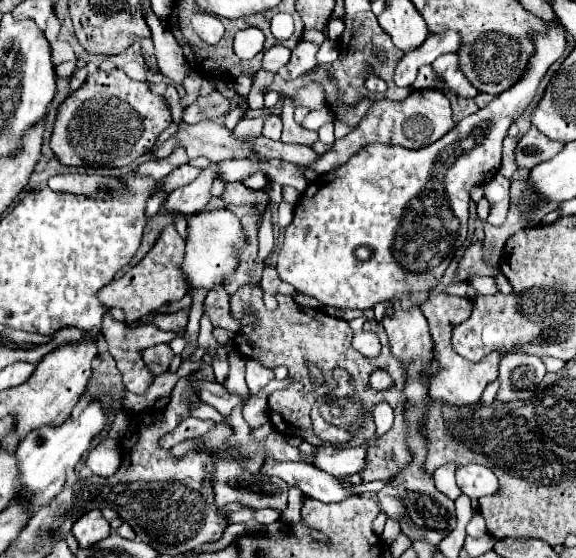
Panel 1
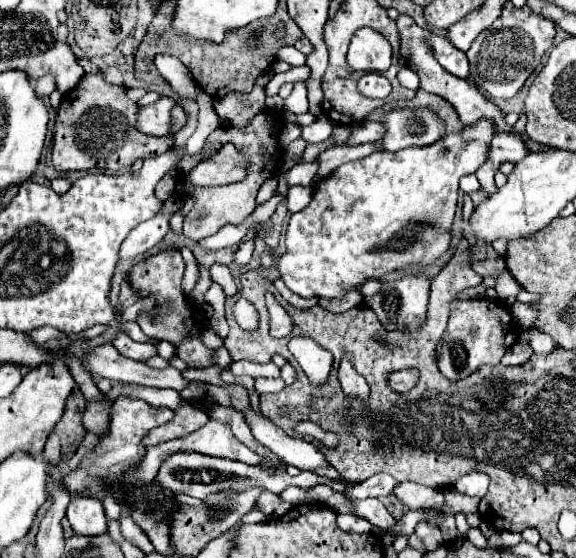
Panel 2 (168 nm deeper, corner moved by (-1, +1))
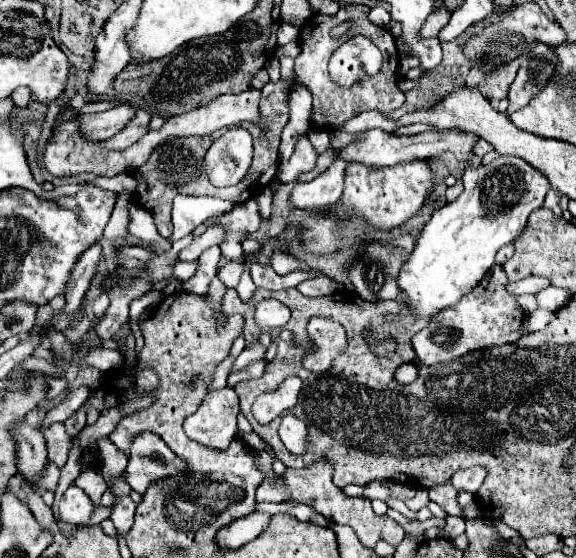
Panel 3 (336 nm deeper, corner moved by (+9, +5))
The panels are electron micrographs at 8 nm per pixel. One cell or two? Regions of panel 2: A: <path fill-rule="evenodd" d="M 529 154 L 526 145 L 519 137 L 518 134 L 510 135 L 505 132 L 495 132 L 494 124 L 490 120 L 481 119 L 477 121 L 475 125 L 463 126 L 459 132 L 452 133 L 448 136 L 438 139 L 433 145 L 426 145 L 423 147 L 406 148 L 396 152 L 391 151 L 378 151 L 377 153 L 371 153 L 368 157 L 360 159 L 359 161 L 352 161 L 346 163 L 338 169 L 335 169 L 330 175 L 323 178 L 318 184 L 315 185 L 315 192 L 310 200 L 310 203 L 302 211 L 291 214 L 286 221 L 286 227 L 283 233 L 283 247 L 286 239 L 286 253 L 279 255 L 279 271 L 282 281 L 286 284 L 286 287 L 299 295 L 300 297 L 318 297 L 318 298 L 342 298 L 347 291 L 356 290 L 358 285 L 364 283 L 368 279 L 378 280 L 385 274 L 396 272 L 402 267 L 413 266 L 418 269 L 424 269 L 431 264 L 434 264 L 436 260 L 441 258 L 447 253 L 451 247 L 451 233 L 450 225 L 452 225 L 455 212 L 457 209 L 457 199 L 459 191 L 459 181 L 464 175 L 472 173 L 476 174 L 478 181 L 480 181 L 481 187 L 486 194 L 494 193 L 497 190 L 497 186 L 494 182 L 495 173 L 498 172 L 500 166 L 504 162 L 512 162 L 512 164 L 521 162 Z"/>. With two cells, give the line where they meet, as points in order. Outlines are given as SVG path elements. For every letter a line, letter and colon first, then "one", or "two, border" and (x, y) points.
A: two, border (494, 131), (488, 144), (485, 160), (475, 172)

